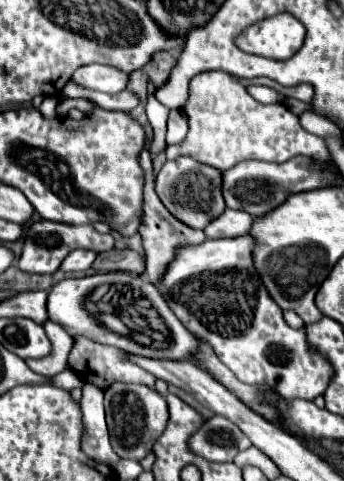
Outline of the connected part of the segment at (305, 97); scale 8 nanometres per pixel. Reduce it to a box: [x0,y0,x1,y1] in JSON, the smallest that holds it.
[240,78,314,102]

